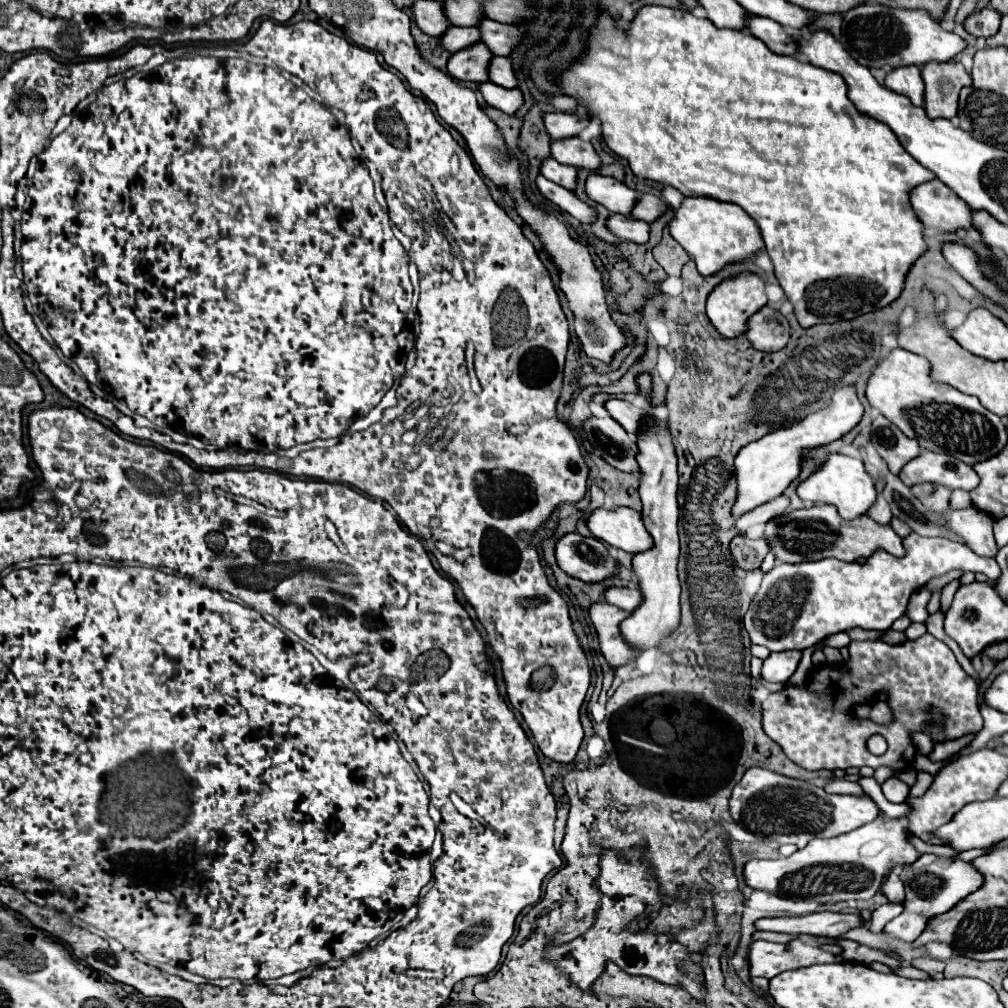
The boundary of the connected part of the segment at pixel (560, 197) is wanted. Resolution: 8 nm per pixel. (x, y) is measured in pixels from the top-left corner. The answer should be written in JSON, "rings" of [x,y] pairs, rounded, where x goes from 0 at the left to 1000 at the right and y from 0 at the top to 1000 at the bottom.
{"rings":[[[540,174],[532,176],[532,184],[544,199],[548,199],[558,209],[571,215],[575,221],[581,223],[581,221],[587,221],[591,217],[591,209],[587,205],[583,205],[581,201],[577,201],[575,197],[571,197],[571,193],[567,189],[563,189],[562,186],[556,186],[554,182],[548,182],[546,178],[540,178]]]}

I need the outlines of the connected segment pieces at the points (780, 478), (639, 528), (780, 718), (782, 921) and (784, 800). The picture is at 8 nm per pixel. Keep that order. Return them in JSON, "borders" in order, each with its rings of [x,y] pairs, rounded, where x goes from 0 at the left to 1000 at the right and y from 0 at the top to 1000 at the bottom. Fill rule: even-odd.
{"borders":[[[[835,384],[827,390],[825,400],[819,406],[806,410],[780,426],[762,430],[754,438],[748,438],[748,439],[736,443],[728,455],[728,471],[730,471],[730,479],[732,479],[732,491],[726,501],[726,511],[734,513],[756,499],[774,493],[778,489],[778,485],[784,481],[784,477],[788,477],[794,469],[796,447],[812,443],[812,441],[819,441],[823,438],[833,436],[837,430],[841,430],[855,416],[857,406],[853,406],[853,404],[855,402],[849,394],[847,384]]],[[[597,503],[589,505],[581,521],[591,535],[617,547],[631,549],[647,543],[647,533],[639,525],[637,511],[625,503],[611,503],[605,507]]],[[[923,628],[895,640],[881,640],[875,634],[845,636],[843,656],[837,660],[813,662],[806,668],[802,680],[780,680],[776,686],[766,688],[756,697],[756,721],[760,729],[776,741],[780,751],[798,763],[825,765],[861,759],[865,763],[881,761],[891,767],[903,761],[907,753],[909,745],[903,725],[913,725],[921,701],[931,701],[938,709],[935,725],[937,733],[948,733],[974,723],[970,680],[952,662],[948,650],[938,638]],[[875,684],[881,686],[881,697],[887,705],[887,717],[883,721],[855,715],[845,703]],[[867,727],[873,727],[881,737],[881,745],[873,751],[859,743],[859,735]]],[[[804,906],[792,910],[758,910],[748,918],[754,924],[774,924],[786,928],[815,928],[815,930],[835,930],[839,924],[851,920],[855,916],[853,908],[847,906]]],[[[744,761],[730,777],[724,791],[724,809],[734,820],[756,834],[770,834],[774,838],[788,836],[792,842],[800,840],[808,830],[829,830],[847,824],[867,814],[871,807],[873,803],[863,791],[821,789],[817,783],[812,783],[802,775],[784,773],[754,761]]]]}

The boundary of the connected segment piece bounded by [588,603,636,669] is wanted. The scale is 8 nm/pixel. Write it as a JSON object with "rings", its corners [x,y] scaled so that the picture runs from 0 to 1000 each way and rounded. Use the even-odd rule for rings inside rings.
{"rings":[[[589,598],[583,604],[583,610],[591,622],[593,628],[593,638],[595,638],[595,646],[601,652],[601,656],[605,658],[605,662],[615,662],[615,660],[627,660],[631,656],[631,648],[627,648],[617,630],[615,630],[615,616],[619,612],[623,612],[623,606],[617,606],[605,598]]]}

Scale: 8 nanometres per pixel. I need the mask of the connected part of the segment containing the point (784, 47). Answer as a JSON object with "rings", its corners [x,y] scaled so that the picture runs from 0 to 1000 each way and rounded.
{"rings":[[[742,15],[742,31],[756,39],[764,51],[774,53],[774,55],[788,55],[790,45],[786,43],[786,37],[766,19],[752,17],[752,15]]]}

